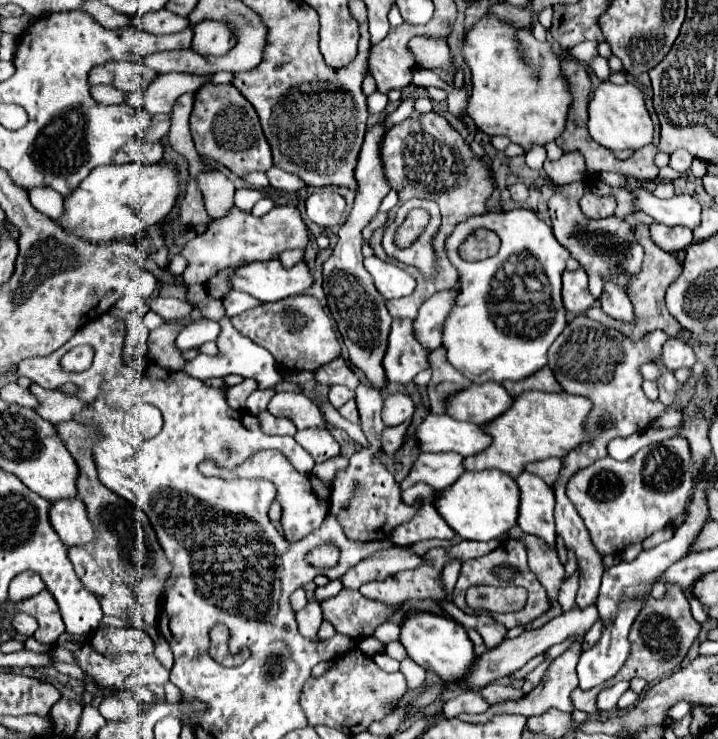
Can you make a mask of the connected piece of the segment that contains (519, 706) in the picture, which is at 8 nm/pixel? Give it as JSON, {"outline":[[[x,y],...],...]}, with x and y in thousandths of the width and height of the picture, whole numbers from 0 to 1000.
{"outline":[[[802,867],[797,870],[780,889],[774,889],[763,905],[758,908],[755,913],[755,922],[749,927],[749,932],[741,932],[730,946],[724,946],[724,951],[696,951],[696,954],[685,954],[677,965],[671,968],[652,968],[652,965],[643,965],[638,968],[643,976],[652,976],[652,978],[677,978],[682,976],[682,970],[691,970],[694,965],[721,965],[721,968],[730,968],[730,970],[741,970],[741,968],[755,968],[760,965],[763,959],[777,959],[777,962],[786,962],[786,965],[797,965],[799,962],[799,954],[794,949],[794,938],[805,930],[805,916],[802,916],[802,897],[808,892],[808,884],[811,884],[811,867]]]}

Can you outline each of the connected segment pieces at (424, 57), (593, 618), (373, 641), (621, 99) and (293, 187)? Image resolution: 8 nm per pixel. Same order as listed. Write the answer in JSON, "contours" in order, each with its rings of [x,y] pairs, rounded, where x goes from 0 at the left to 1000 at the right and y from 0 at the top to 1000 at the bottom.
{"contours":[[[[577,50],[571,55],[571,69],[579,80],[579,85],[591,93],[616,93],[627,101],[632,101],[632,91],[627,83],[627,66],[618,53],[602,53],[602,50]]],[[[819,819],[819,821],[813,821],[813,824],[799,821],[797,827],[772,835],[769,840],[763,840],[763,843],[760,843],[758,848],[752,848],[752,851],[733,854],[733,857],[727,857],[727,859],[719,862],[719,865],[705,865],[705,867],[702,867],[699,873],[694,873],[691,878],[682,878],[682,881],[677,881],[674,886],[666,889],[666,894],[663,894],[663,900],[660,900],[660,908],[657,908],[655,919],[649,922],[649,927],[652,927],[652,930],[660,930],[660,932],[669,932],[669,930],[674,930],[674,927],[680,927],[680,924],[685,924],[685,922],[691,922],[691,919],[699,919],[699,916],[708,916],[708,913],[719,911],[719,908],[727,905],[741,889],[747,889],[747,886],[763,881],[769,873],[786,870],[786,867],[788,867],[791,862],[797,862],[797,859],[813,862],[813,859],[816,859],[816,851],[822,851],[822,846],[827,846],[827,843],[833,840],[833,835],[836,835],[836,832],[833,832],[830,819]]],[[[507,862],[504,867],[499,867],[496,870],[496,876],[504,881],[504,884],[510,884],[513,889],[521,889],[524,884],[535,884],[535,870],[532,867],[526,867],[524,862]]],[[[841,110],[833,120],[827,120],[819,153],[822,153],[819,175],[825,188],[850,204],[872,204],[872,202],[889,204],[905,196],[911,188],[911,166],[905,161],[905,153],[900,150],[897,129],[880,112],[855,115],[850,110]]],[[[376,226],[376,229],[370,231],[370,240],[373,240],[376,250],[379,250],[382,256],[387,256],[387,258],[412,261],[412,258],[418,258],[418,256],[426,253],[426,250],[418,245],[418,240],[407,237],[407,234],[398,234],[398,231],[387,229],[387,226]]]]}

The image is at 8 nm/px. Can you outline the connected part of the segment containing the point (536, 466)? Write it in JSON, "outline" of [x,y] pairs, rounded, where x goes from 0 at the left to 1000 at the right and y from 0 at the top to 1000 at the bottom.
{"outline":[[[760,621],[760,624],[747,624],[747,627],[738,627],[733,629],[733,637],[755,645],[763,656],[774,654],[780,637],[783,637],[783,624],[780,621]]]}

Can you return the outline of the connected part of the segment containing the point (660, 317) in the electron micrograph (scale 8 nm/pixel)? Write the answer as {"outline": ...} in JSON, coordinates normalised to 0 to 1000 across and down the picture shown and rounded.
{"outline":[[[886,304],[883,307],[883,315],[889,315],[889,326],[894,326],[894,334],[897,334],[897,353],[894,353],[894,364],[891,369],[883,369],[883,375],[877,375],[877,380],[872,383],[872,391],[877,396],[877,407],[883,413],[883,437],[869,437],[869,434],[861,434],[855,429],[847,429],[844,424],[838,424],[836,418],[822,418],[816,426],[822,426],[825,432],[836,434],[836,437],[844,437],[861,448],[866,448],[872,456],[877,456],[880,461],[883,459],[891,459],[897,451],[903,451],[905,445],[922,445],[925,451],[930,451],[933,456],[936,453],[944,453],[950,445],[947,440],[939,434],[936,426],[930,426],[928,421],[928,413],[925,413],[925,396],[930,391],[930,386],[936,380],[944,378],[944,372],[950,369],[950,356],[947,356],[947,348],[939,342],[928,342],[922,340],[919,334],[914,334],[908,329],[908,321],[905,321],[905,313],[903,313],[903,304]]]}

